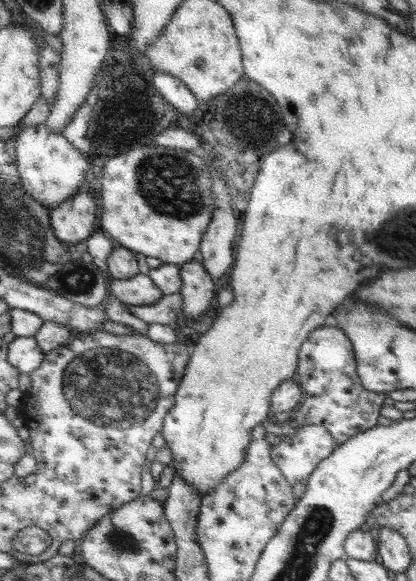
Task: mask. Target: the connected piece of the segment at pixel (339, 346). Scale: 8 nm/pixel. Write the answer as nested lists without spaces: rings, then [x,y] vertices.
[[[334,326],[318,327],[308,333],[302,345],[298,349],[298,360],[296,361],[296,376],[290,379],[301,388],[300,404],[294,412],[294,419],[300,425],[322,425],[330,433],[335,444],[348,440],[352,435],[376,425],[380,406],[385,398],[384,393],[368,392],[362,388],[360,380],[355,371],[355,360],[353,350],[348,337]]]

